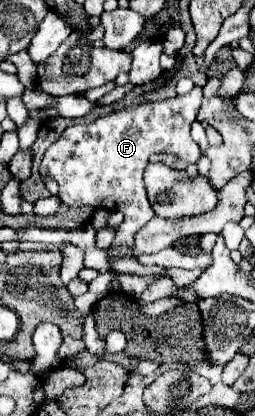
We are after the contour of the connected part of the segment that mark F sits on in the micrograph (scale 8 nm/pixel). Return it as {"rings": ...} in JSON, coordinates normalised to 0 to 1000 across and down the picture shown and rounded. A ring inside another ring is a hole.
{"rings":[[[761,212],[737,221],[737,231],[690,231],[667,240],[635,245],[565,245],[541,255],[502,255],[463,269],[392,279],[376,293],[353,298],[290,298],[243,317],[243,327],[180,361],[165,394],[157,394],[157,428],[204,428],[220,433],[235,452],[235,481],[259,495],[306,500],[306,495],[361,495],[361,500],[408,500],[408,505],[463,505],[486,514],[486,534],[455,553],[455,567],[431,587],[424,601],[424,649],[447,654],[447,625],[471,620],[525,620],[549,635],[612,635],[635,644],[714,644],[714,649],[769,649],[769,644],[816,644],[831,635],[824,611],[769,611],[769,615],[714,615],[682,596],[659,596],[659,606],[620,606],[620,611],[557,611],[533,615],[518,606],[525,596],[525,563],[604,519],[596,500],[573,500],[573,452],[565,452],[565,404],[580,389],[612,385],[627,370],[682,370],[698,380],[690,409],[729,409],[737,394],[776,389],[784,361],[776,346],[745,332],[745,298],[769,288],[769,274],[784,264],[784,240],[792,240],[792,212]]]}

